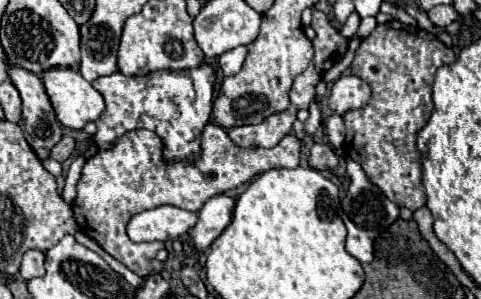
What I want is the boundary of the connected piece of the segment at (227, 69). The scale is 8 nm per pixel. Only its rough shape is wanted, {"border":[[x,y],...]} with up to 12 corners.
{"border":[[247,47],[223,53],[217,59],[225,77],[241,69]]}

